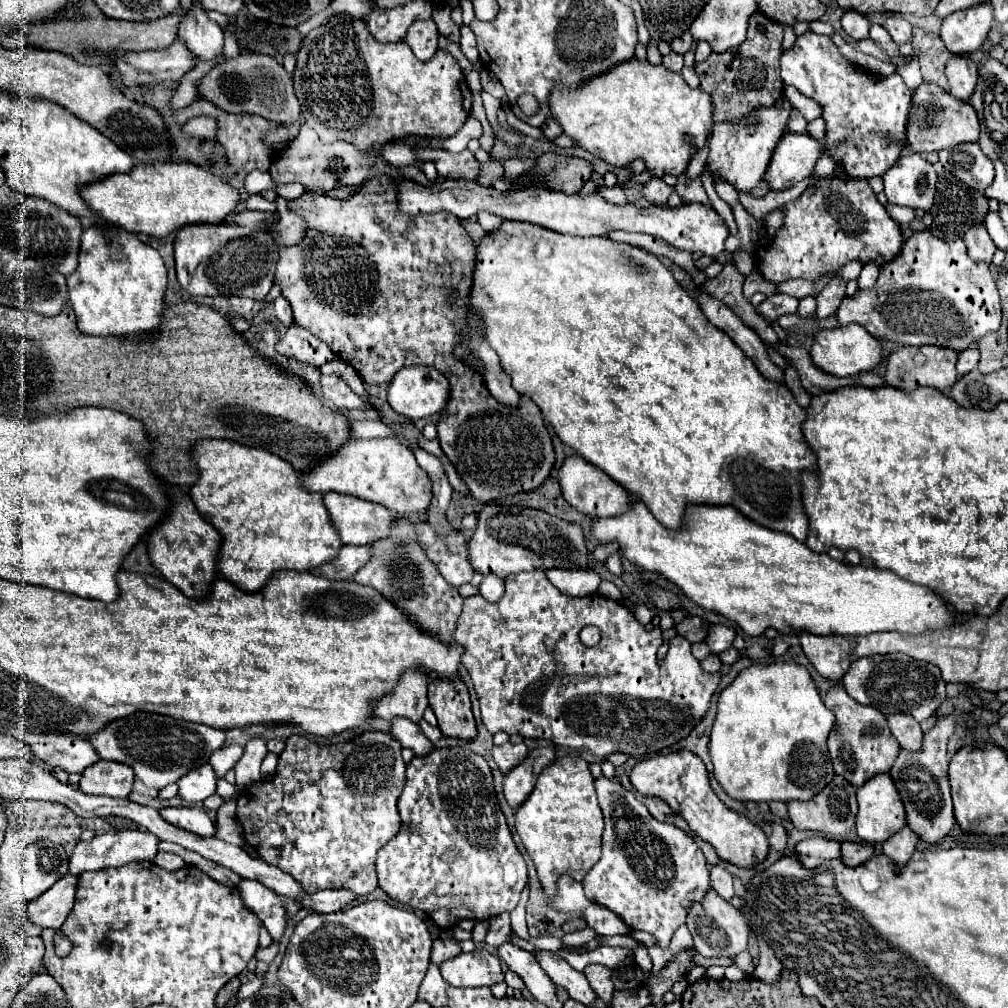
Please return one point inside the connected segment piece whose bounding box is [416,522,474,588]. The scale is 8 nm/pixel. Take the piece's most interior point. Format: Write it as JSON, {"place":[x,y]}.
{"place":[449,554]}

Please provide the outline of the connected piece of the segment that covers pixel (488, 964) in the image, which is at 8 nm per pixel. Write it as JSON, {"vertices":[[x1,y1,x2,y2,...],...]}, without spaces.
{"vertices":[[488,950,454,956,452,960,440,964,440,972,448,984,462,988,478,988,504,982,502,962]]}

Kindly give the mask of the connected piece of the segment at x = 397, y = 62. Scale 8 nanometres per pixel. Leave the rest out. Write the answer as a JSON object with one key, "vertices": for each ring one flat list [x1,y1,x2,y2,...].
{"vertices":[[342,20,340,24,326,22,312,30,302,44,296,58,294,92,302,106,302,114,308,126,312,126,322,142,344,140,354,144,358,150,368,150,374,144,400,142,406,138,450,138,466,122,472,108,472,92,466,84,464,72,458,60,438,50,432,60,420,62,406,42,382,44,376,42,364,20]]}

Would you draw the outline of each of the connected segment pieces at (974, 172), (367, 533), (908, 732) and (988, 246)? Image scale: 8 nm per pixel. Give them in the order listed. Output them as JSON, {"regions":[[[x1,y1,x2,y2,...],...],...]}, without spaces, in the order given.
{"regions":[[[976,142,958,144,940,152,942,166,966,186,984,192,994,180,994,166]],[[326,492,324,504,344,544,370,544,390,536,390,528,398,518,396,512,338,492]],[[894,714,894,716,888,718,888,724,890,724,892,734,896,736,896,740,900,742,900,746,904,750,910,750,910,752,920,752,922,750,924,732,920,730,920,724,912,716]],[[984,224,972,226,972,228,966,232,964,242,966,242,966,248,968,248,968,256,970,256,972,260,984,262,984,264,990,264,990,262,992,262,992,256,994,256,994,252,996,252,996,246,994,246,992,238,988,236]]]}

